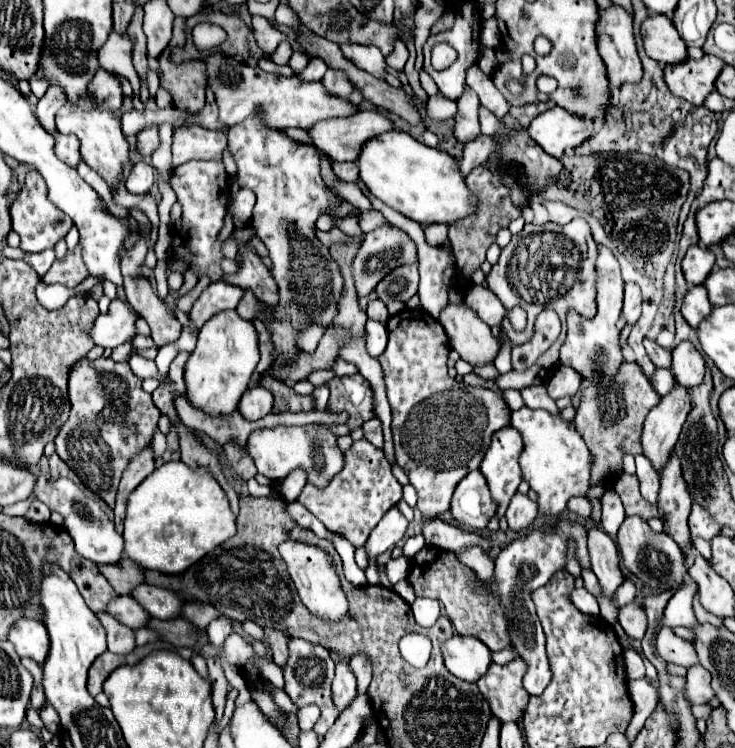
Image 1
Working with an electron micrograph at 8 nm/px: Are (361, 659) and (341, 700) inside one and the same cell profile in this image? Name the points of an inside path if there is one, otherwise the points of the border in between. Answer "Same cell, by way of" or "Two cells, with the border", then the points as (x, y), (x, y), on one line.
Two cells, with the border (349, 663), (349, 666), (351, 667), (351, 670), (353, 671), (353, 674), (356, 678), (356, 689), (359, 692)

